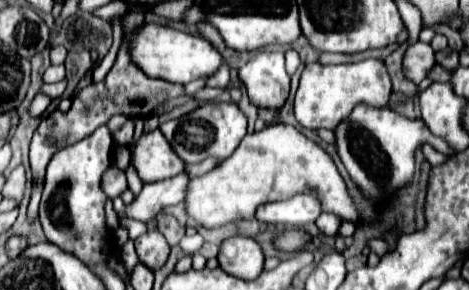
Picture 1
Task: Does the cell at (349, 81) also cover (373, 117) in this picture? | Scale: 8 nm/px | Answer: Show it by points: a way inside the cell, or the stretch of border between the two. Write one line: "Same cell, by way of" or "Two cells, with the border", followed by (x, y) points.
Two cells, with the border (335, 131), (350, 116), (354, 108), (357, 108), (360, 104), (374, 108), (386, 107)

